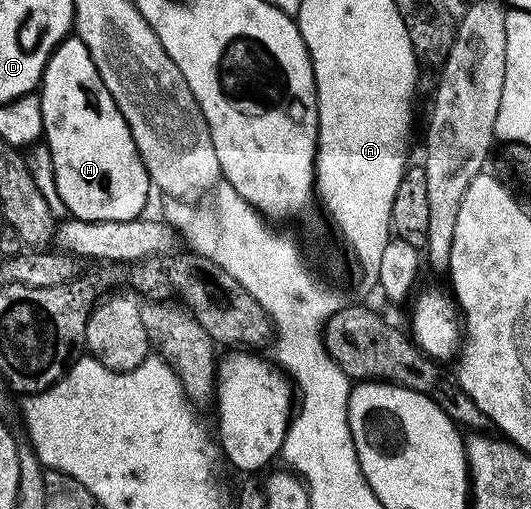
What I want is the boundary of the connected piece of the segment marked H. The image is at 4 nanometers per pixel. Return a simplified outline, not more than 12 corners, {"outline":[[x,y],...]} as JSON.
{"outline":[[86,44],[38,86],[71,216],[134,220],[148,172]]}

